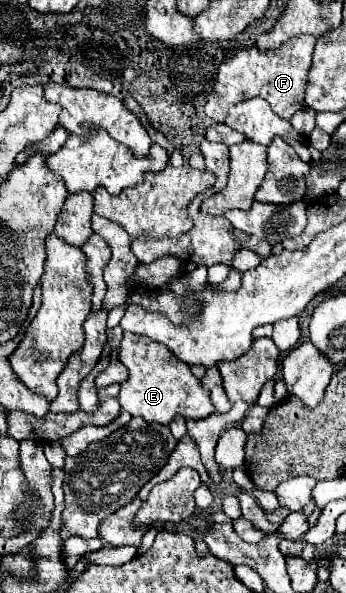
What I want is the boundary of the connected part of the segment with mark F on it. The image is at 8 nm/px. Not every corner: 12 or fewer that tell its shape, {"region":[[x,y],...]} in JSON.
{"region":[[313,36],[219,66],[205,114],[259,96],[289,120],[305,108]]}

